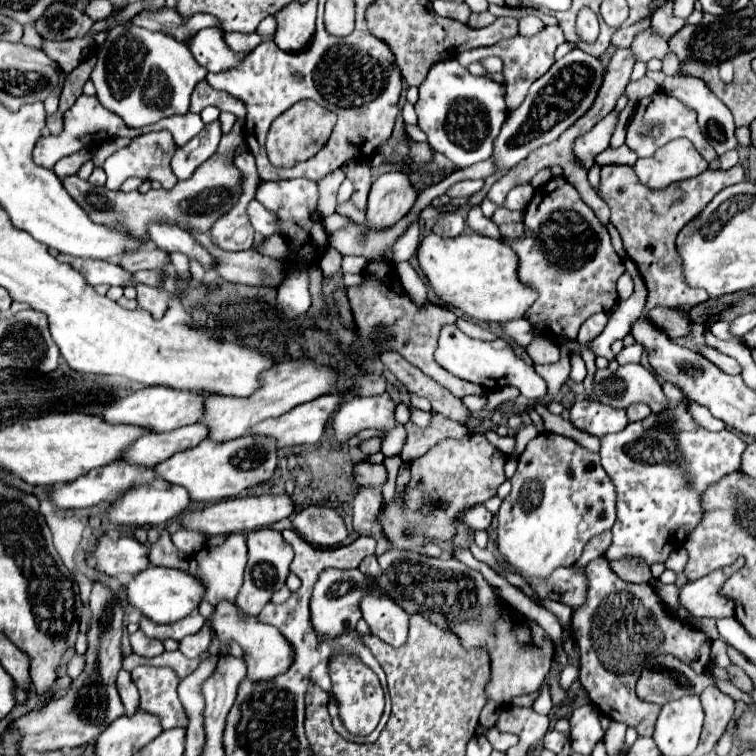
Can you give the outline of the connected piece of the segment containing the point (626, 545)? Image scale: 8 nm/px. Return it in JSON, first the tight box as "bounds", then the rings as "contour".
{"bounds":[602,382,746,564],"contour":[[[668,382],[662,384],[662,390],[666,398],[670,400],[670,408],[662,414],[652,414],[646,420],[628,424],[618,434],[602,436],[602,468],[610,476],[614,488],[616,488],[616,524],[612,528],[612,546],[606,550],[608,560],[616,560],[622,556],[642,558],[648,564],[654,562],[666,562],[668,554],[686,540],[690,530],[702,520],[702,504],[700,494],[706,490],[708,484],[720,480],[724,474],[730,474],[734,470],[740,470],[740,456],[746,448],[746,444],[730,430],[724,432],[708,432],[700,428],[688,410],[680,404],[684,394]]]}

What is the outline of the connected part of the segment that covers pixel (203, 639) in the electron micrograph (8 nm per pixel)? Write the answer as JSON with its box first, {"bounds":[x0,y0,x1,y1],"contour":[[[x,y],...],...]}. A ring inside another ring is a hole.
{"bounds":[180,626,210,658],"contour":[[[204,626],[200,630],[200,634],[186,636],[180,640],[180,652],[186,658],[198,658],[208,646],[210,646],[210,628],[208,626]]]}

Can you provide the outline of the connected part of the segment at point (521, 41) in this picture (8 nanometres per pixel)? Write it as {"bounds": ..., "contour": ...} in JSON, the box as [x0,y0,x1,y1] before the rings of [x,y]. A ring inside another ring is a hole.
{"bounds":[458,26,564,110],"contour":[[[546,26],[538,36],[534,38],[524,38],[524,36],[514,36],[510,40],[502,40],[494,46],[488,48],[474,48],[470,52],[462,52],[458,56],[458,62],[462,66],[468,66],[468,60],[482,60],[488,56],[500,56],[504,60],[504,76],[506,76],[506,104],[510,110],[518,108],[518,104],[522,104],[522,100],[526,98],[526,92],[530,88],[530,84],[540,78],[552,64],[554,64],[554,50],[564,42],[564,34],[558,26]]]}

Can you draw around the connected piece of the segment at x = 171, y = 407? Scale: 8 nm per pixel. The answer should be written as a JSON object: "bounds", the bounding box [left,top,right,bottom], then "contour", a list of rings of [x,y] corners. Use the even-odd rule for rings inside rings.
{"bounds":[102,386,202,432],"contour":[[[152,386],[152,388],[142,388],[114,404],[110,404],[102,412],[102,420],[108,424],[132,424],[140,428],[148,428],[150,432],[170,432],[188,424],[194,424],[202,418],[202,396],[184,392],[184,390],[174,390],[174,388],[164,388],[164,386]]]}

